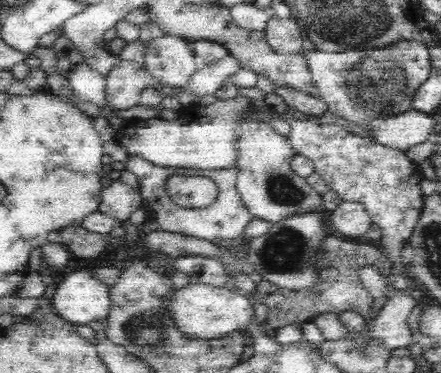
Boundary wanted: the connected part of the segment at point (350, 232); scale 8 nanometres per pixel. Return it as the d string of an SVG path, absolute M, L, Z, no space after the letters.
M345 200L331 213L329 221L335 231L347 238L361 238L372 225L372 220L361 203Z

